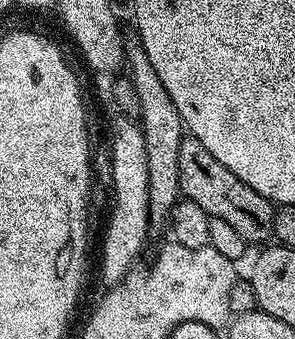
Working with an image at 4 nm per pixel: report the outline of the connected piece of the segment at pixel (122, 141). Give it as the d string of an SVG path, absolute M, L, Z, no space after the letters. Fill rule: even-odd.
M120 118L115 121L116 142L116 212L108 232L105 271L118 282L137 263L144 239L150 233L148 222L148 175L146 174L146 142L139 123Z

